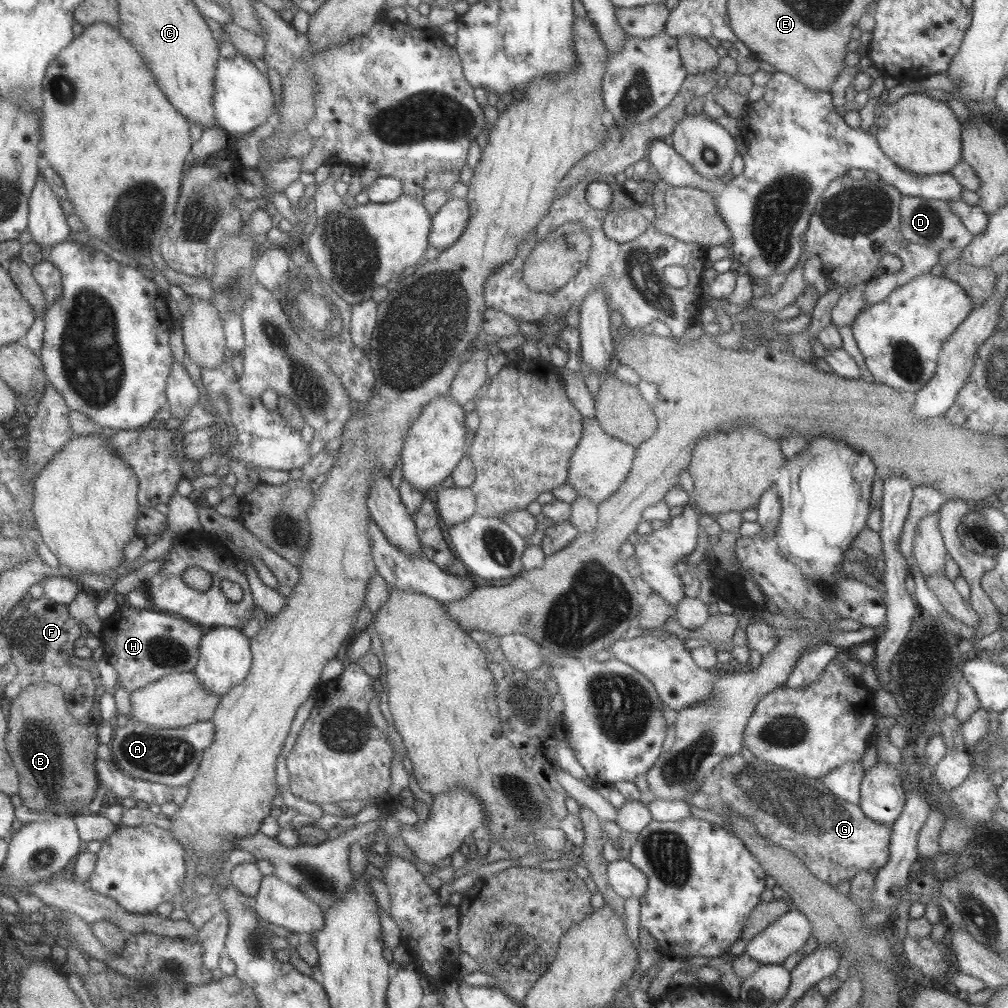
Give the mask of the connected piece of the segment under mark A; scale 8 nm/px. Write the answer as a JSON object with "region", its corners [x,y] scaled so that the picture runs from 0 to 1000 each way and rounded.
{"region":[[[127,711],[122,722],[117,722],[108,737],[109,754],[120,766],[134,773],[146,774],[168,782],[184,781],[189,777],[201,746],[212,732],[210,716],[192,716],[187,720],[160,723],[144,719]]]}

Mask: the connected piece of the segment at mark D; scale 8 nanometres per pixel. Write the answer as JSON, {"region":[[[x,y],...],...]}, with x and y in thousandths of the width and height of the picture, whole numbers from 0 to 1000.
{"region":[[[895,194],[891,211],[893,214],[893,233],[898,240],[906,241],[913,247],[935,249],[938,246],[953,248],[965,238],[963,231],[955,224],[949,212],[942,209],[937,198],[920,198],[911,194]]]}

